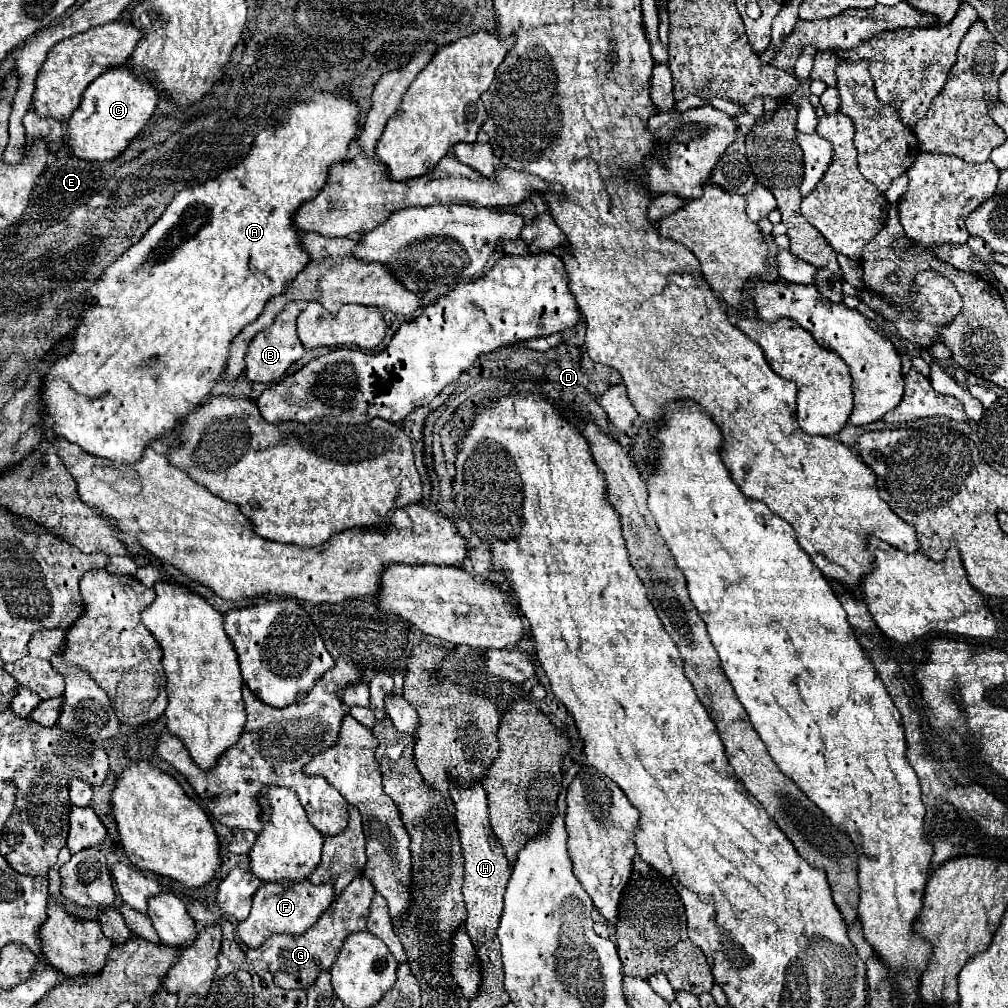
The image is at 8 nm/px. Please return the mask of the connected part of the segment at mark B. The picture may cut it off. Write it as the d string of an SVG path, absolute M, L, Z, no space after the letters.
M287 303L287 307L275 317L273 325L265 331L261 331L255 341L249 343L249 349L247 349L247 367L245 367L245 377L249 381L259 381L259 383L275 383L279 381L285 371L295 363L299 361L303 355L305 355L305 347L301 345L299 337L297 337L297 331L295 331L295 321L297 321L297 315L301 313L299 305L297 303Z

